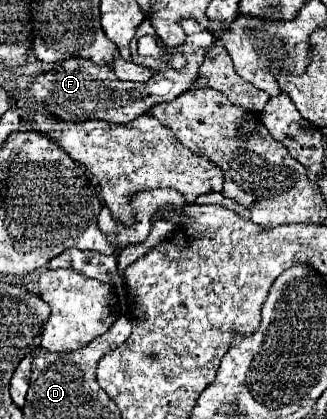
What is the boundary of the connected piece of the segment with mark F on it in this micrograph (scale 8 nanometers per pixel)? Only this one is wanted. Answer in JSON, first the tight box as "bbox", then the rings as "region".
{"bbox":[28,30,214,124],"region":[[[208,30],[188,32],[188,38],[178,48],[166,48],[168,52],[180,52],[186,56],[188,64],[182,72],[172,72],[164,62],[152,60],[154,76],[146,84],[138,82],[120,82],[114,76],[114,70],[110,66],[94,64],[86,58],[70,58],[68,62],[56,64],[46,74],[38,76],[32,86],[28,88],[30,98],[36,102],[42,102],[46,110],[62,120],[106,120],[114,124],[128,124],[130,120],[142,116],[152,106],[160,102],[170,102],[176,96],[188,92],[198,78],[198,68],[202,66],[206,58],[206,48],[210,48],[214,42],[214,36]]]}

